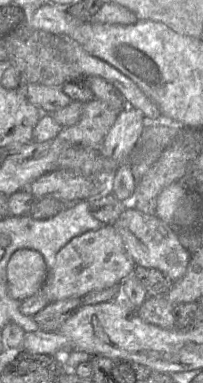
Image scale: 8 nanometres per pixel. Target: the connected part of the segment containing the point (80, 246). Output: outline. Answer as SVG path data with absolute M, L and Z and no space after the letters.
M112 224L88 231L71 239L56 255L53 267L40 289L49 302L83 297L91 291L99 291L120 284L134 273L136 264L127 252L122 237Z

